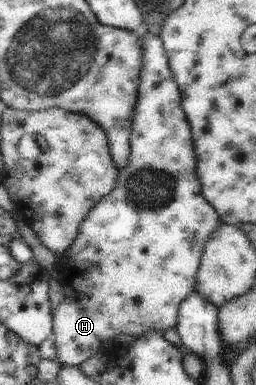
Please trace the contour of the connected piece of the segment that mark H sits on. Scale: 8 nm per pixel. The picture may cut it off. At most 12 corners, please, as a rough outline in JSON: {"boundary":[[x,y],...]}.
{"boundary":[[140,34],[130,157],[54,271],[57,362],[175,329],[206,240],[191,127]]}

